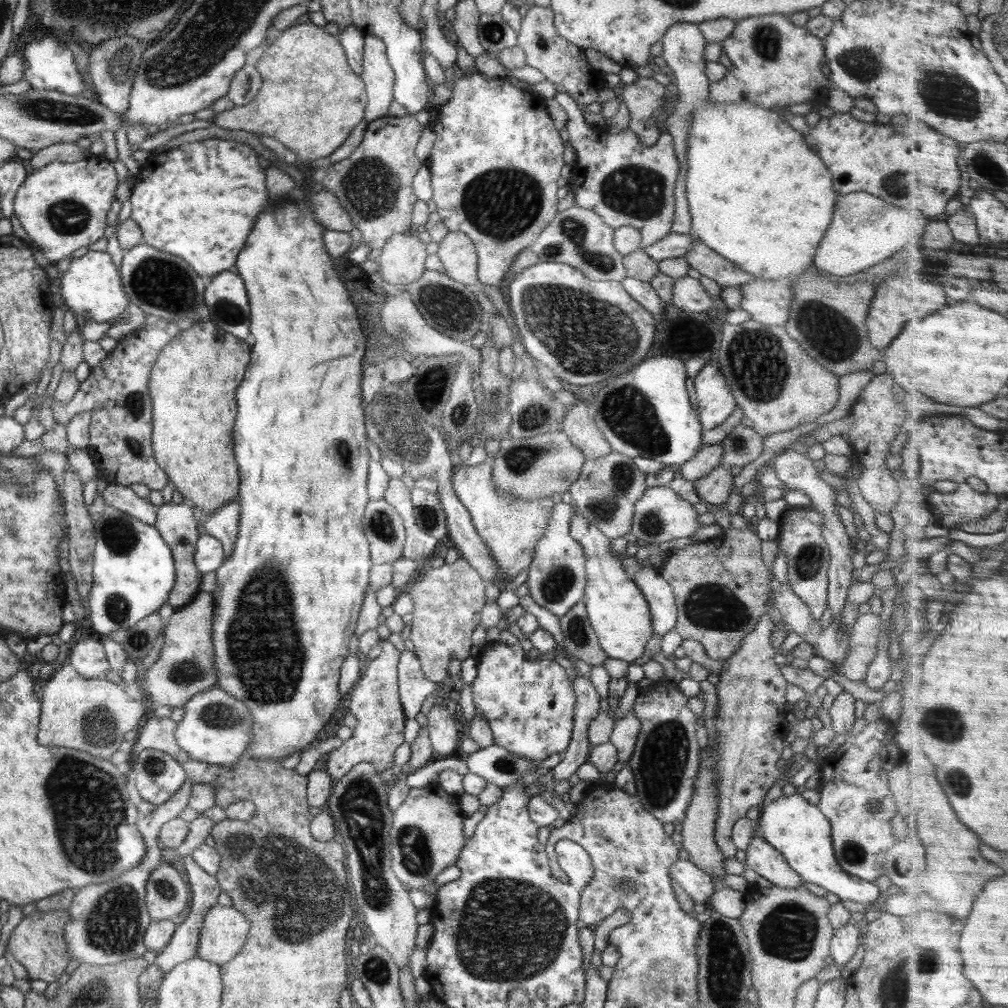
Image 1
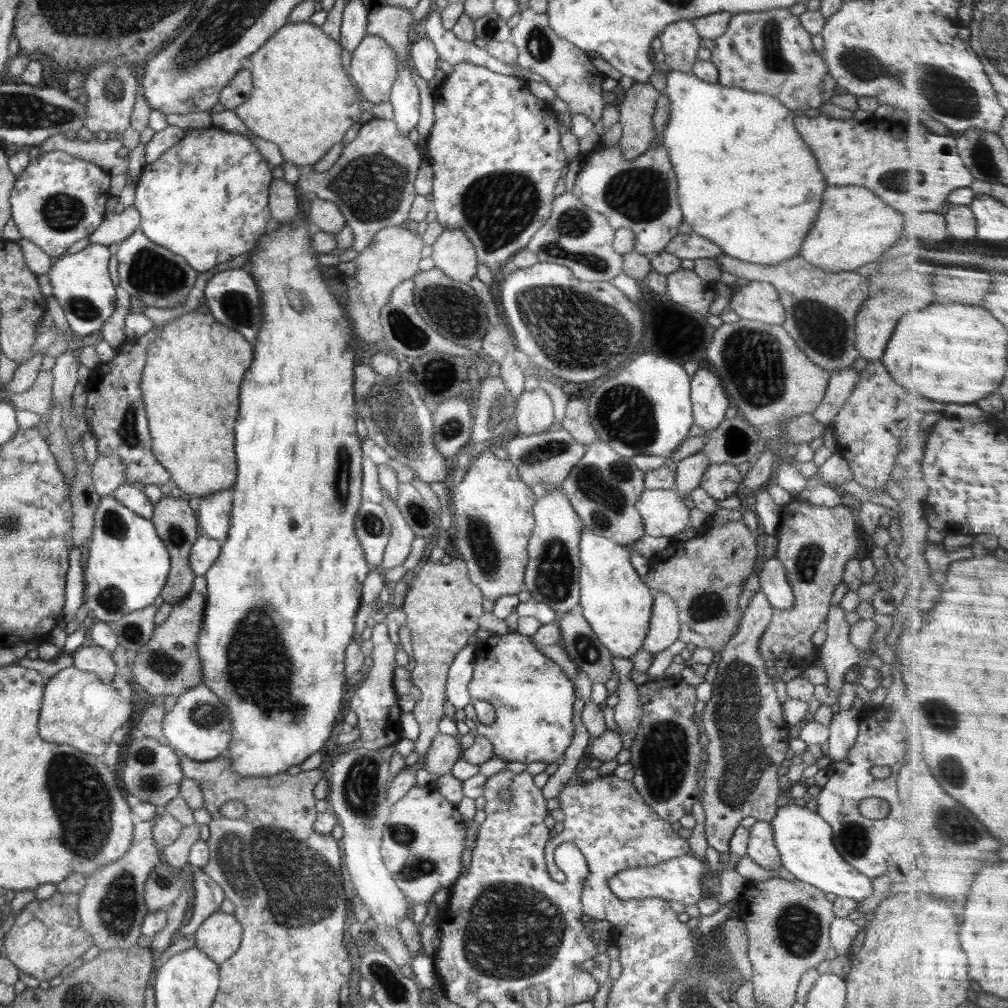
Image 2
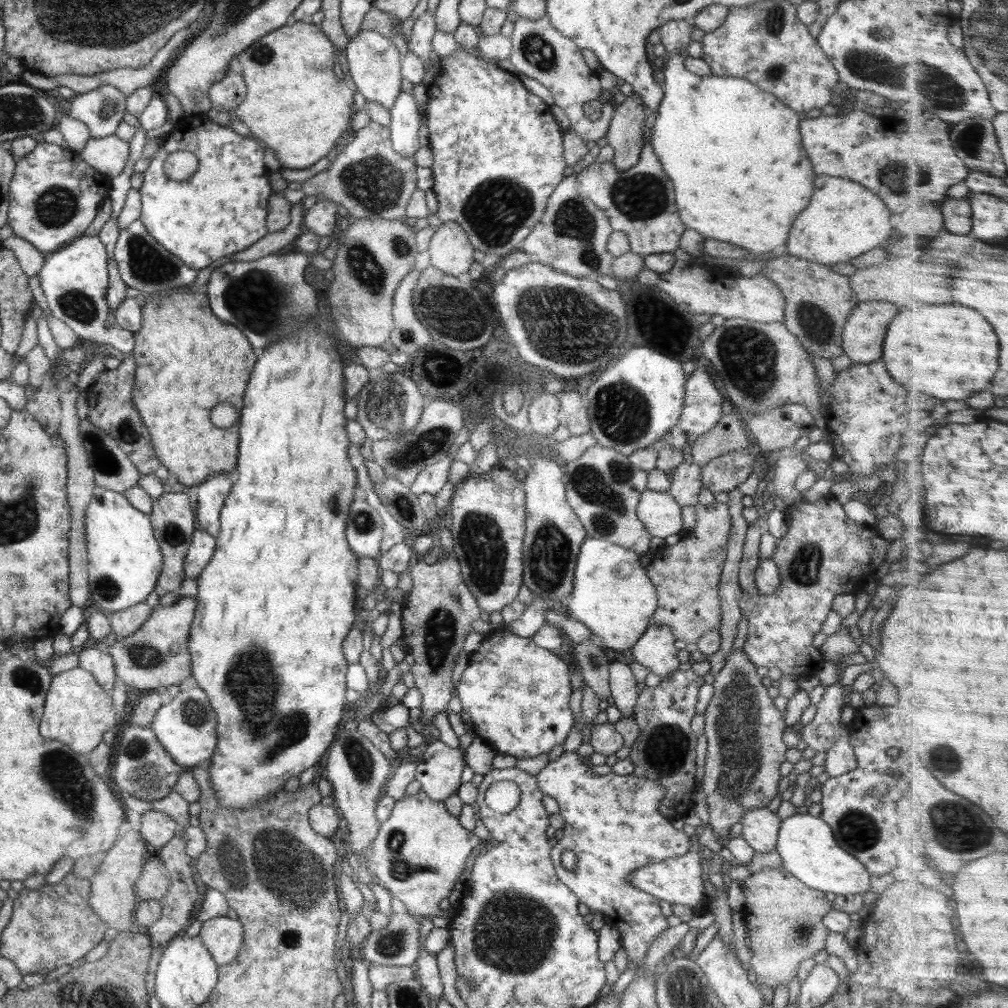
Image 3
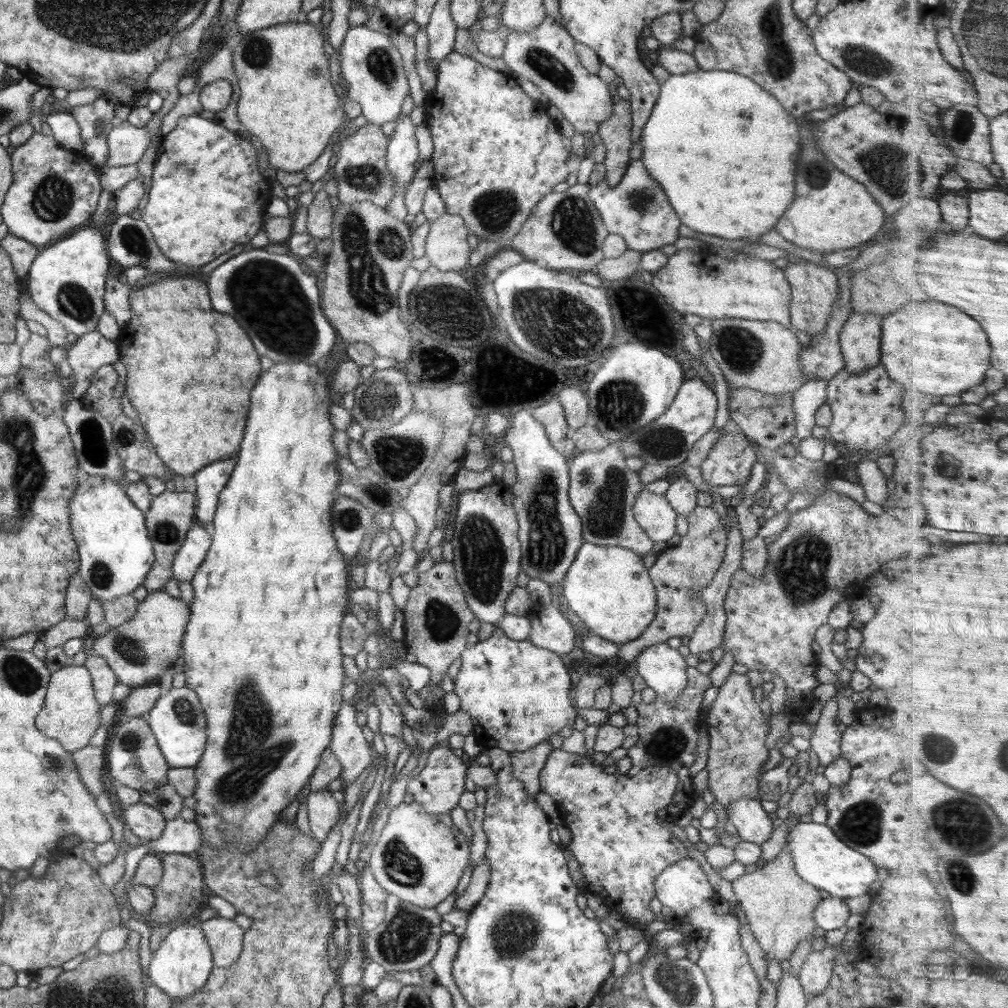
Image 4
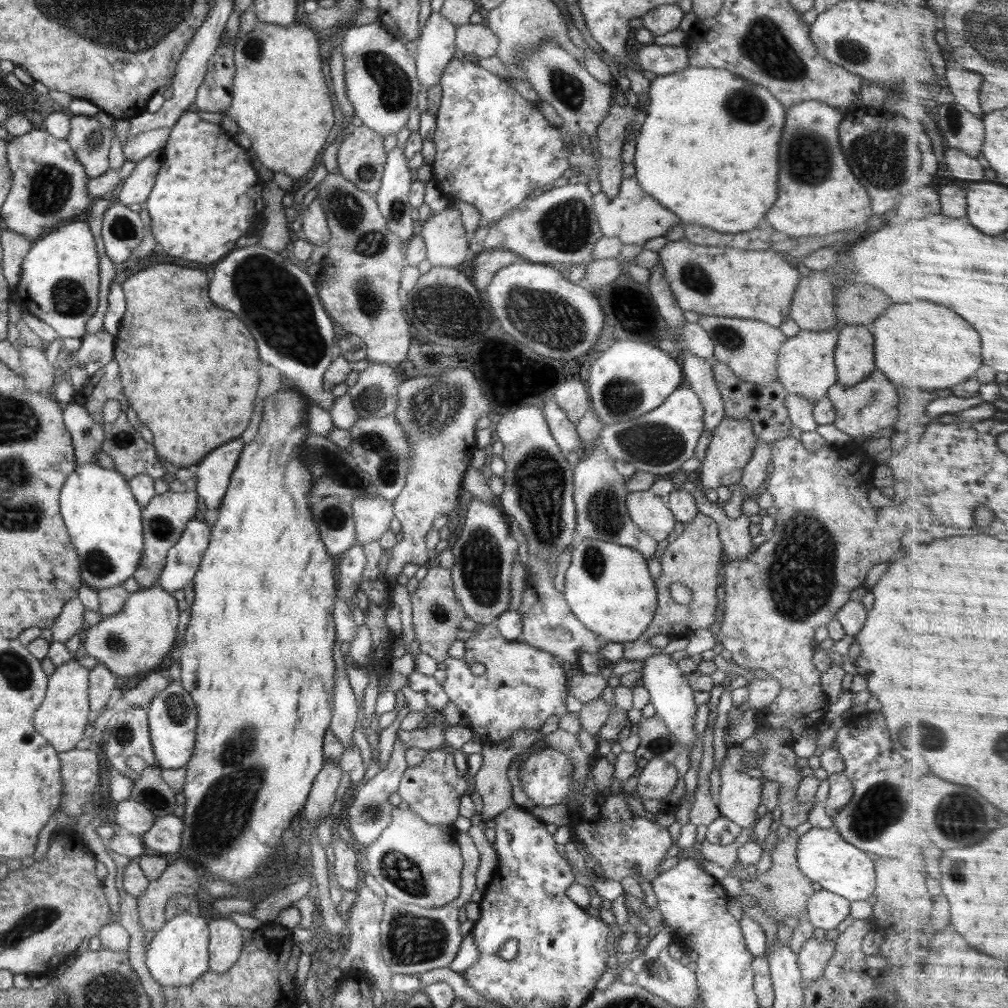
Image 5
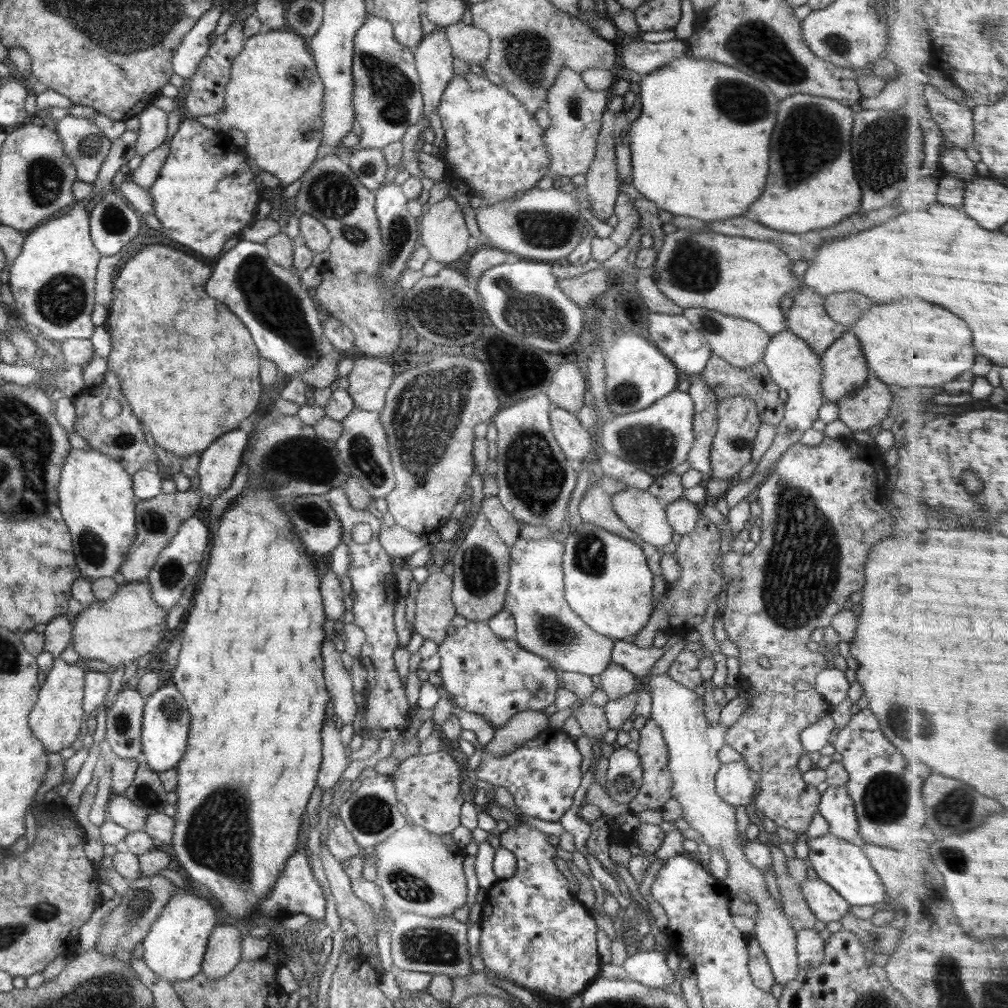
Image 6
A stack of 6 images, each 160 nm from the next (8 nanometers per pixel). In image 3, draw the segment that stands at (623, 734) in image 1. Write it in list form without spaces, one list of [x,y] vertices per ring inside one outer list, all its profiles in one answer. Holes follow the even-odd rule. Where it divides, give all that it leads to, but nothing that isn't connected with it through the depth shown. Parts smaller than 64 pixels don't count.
[[[612,660],[609,666],[609,685],[611,688],[610,702],[618,708],[621,716],[632,717],[636,706],[639,690],[637,680],[629,664]]]

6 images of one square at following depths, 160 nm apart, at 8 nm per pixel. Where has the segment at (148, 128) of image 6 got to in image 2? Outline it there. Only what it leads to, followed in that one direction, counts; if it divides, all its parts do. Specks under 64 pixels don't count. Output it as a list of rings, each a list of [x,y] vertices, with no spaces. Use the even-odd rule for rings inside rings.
[[[63,133],[47,138],[40,146],[39,152],[51,150],[64,151],[76,158],[86,159],[101,166],[111,176],[124,174],[128,170],[128,156],[121,158],[118,153],[123,152],[122,138],[109,137],[106,141],[93,138],[90,141],[70,140]]]

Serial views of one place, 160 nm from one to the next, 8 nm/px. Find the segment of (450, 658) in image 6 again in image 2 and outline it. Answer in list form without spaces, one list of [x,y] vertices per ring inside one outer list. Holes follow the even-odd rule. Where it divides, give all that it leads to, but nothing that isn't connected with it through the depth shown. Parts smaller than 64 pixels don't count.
[[[510,632],[479,641],[468,688],[472,698],[494,706],[496,720],[490,725],[478,721],[472,704],[463,708],[469,725],[493,744],[494,755],[525,765],[531,762],[552,764],[561,760],[575,731],[572,723],[576,700],[574,681],[568,679],[553,659],[536,649],[530,636]]]

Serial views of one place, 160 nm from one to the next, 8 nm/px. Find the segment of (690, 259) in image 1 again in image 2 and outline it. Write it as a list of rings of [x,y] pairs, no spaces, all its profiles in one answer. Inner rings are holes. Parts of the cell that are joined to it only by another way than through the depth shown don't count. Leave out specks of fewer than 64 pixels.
[[[728,255],[713,259],[719,264],[721,272],[729,272],[737,278],[748,278],[750,281],[769,282],[775,286],[785,309],[782,326],[811,362],[831,373],[851,367],[860,357],[858,350],[855,350],[855,323],[862,303],[873,290],[867,277],[856,271],[829,273],[800,256],[774,266],[752,264]]]

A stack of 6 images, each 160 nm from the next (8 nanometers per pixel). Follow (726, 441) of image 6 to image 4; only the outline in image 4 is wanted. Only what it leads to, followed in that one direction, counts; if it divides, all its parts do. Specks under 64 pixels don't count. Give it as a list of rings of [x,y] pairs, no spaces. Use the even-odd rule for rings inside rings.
[[[725,432],[715,442],[712,451],[702,462],[700,470],[710,486],[743,486],[750,478],[750,470],[756,463],[752,441],[740,433]]]

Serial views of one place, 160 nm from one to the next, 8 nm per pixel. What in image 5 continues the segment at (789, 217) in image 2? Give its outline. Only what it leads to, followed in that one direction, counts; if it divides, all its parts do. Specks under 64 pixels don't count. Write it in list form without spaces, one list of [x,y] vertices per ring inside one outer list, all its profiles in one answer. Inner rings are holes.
[[[689,66],[684,70],[678,70],[672,74],[656,76],[651,80],[648,92],[650,106],[648,114],[642,124],[640,134],[635,138],[635,177],[639,185],[651,197],[654,197],[662,206],[678,216],[680,222],[685,226],[697,224],[712,228],[716,232],[736,234],[756,228],[758,222],[764,218],[764,214],[774,206],[776,202],[776,182],[778,182],[778,142],[782,136],[782,128],[785,126],[785,109],[780,101],[765,87],[758,83],[748,81],[745,77],[734,74],[729,70],[714,67]]]

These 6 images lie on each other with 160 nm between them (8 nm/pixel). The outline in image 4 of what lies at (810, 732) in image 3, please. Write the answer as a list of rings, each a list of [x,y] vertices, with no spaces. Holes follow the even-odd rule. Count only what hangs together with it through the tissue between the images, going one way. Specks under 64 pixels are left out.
[[[832,698],[822,707],[820,718],[816,726],[813,726],[809,741],[822,766],[834,762],[834,759],[841,755],[841,732],[834,721],[837,714],[838,703]]]

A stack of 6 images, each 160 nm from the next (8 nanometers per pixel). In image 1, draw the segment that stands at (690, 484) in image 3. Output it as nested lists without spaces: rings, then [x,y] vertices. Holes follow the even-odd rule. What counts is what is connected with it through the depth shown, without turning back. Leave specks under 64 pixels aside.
[[[701,445],[700,449],[696,451],[696,455],[684,465],[679,466],[677,471],[682,478],[693,483],[712,472],[720,465],[720,461],[722,461],[722,445]]]

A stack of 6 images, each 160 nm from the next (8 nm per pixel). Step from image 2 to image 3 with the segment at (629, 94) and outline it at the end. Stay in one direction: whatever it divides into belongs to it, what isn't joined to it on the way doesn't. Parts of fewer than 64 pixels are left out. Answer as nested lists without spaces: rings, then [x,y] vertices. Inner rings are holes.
[[[632,93],[619,106],[615,106],[614,115],[605,136],[608,139],[608,144],[615,150],[612,162],[620,172],[636,166],[643,149],[643,142],[645,142],[645,110],[642,103],[639,94]]]

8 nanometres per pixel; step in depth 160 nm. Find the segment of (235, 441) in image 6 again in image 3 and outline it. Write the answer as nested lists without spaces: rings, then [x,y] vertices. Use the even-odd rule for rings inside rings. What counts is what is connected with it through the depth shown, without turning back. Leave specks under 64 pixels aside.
[[[221,472],[209,476],[198,488],[198,508],[196,520],[198,528],[210,533],[213,537],[220,532],[220,513],[235,483],[236,472]]]

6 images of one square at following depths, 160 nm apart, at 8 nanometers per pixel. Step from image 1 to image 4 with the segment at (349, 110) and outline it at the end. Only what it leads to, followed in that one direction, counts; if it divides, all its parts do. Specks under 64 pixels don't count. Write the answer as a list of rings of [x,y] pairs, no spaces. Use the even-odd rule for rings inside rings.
[[[296,21],[293,23],[282,23],[269,26],[264,29],[242,34],[240,35],[240,42],[238,42],[236,48],[234,48],[233,66],[236,78],[238,78],[238,86],[240,86],[240,99],[236,104],[238,119],[242,124],[242,128],[246,126],[246,130],[248,130],[250,134],[254,134],[254,136],[262,142],[262,146],[264,146],[266,154],[268,154],[270,166],[277,170],[280,169],[288,172],[304,171],[324,152],[324,148],[333,142],[332,138],[334,137],[332,134],[334,134],[342,124],[346,124],[345,112],[342,109],[344,99],[336,95],[336,91],[334,91],[334,87],[332,87],[332,82],[330,81],[330,70],[328,69],[329,62],[324,55],[324,47],[322,47],[324,40],[325,38],[322,37],[317,24],[309,22],[300,23]]]

